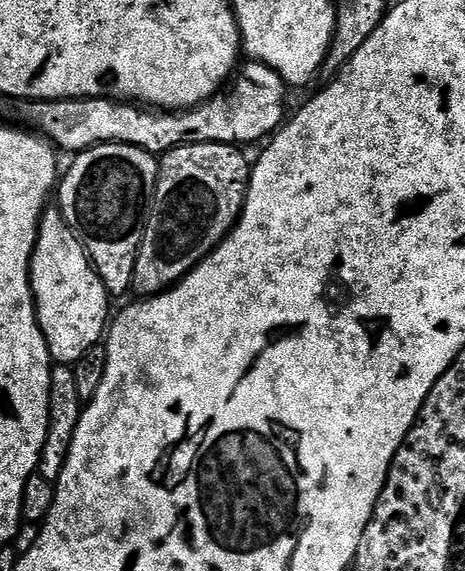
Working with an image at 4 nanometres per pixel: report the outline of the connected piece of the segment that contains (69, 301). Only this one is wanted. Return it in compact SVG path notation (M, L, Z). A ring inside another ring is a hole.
M56 207L45 209L40 220L32 256L32 298L36 300L36 321L48 340L48 350L55 364L75 366L86 351L101 344L110 325L110 295L88 260L84 244Z

